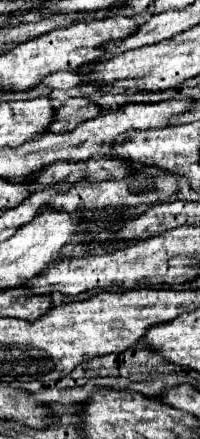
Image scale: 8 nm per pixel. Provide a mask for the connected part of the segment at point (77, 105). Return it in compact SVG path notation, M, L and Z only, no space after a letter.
M70 98L60 108L54 110L54 120L46 128L46 132L54 132L54 134L70 132L76 128L76 124L96 118L98 114L100 108L94 106L88 98Z

